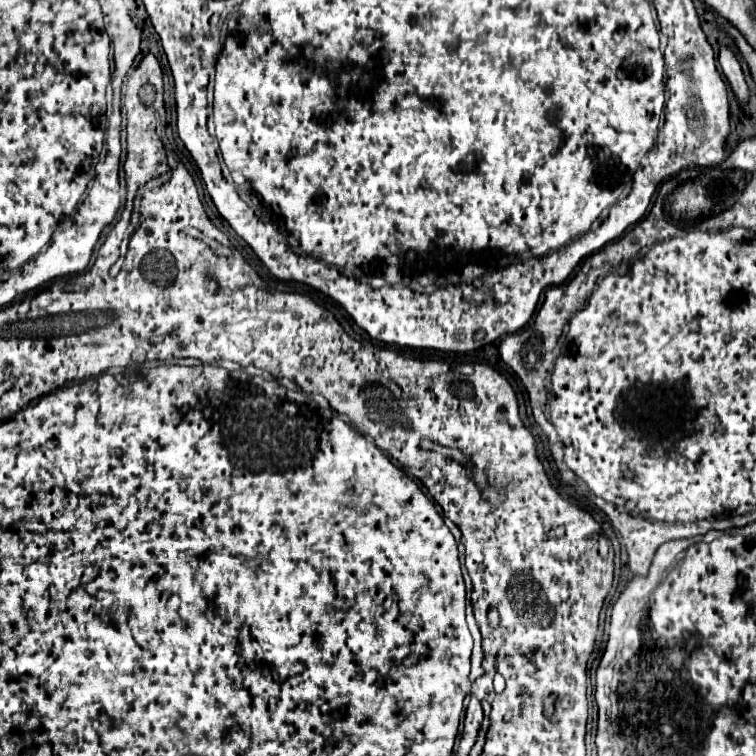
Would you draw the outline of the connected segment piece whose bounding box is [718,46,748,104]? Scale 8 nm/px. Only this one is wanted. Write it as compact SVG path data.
M720 46L720 54L718 54L718 62L722 66L722 72L726 74L736 98L740 104L746 104L748 102L748 88L746 88L746 82L744 82L744 74L742 74L742 68L734 56L734 52L728 48L728 46Z

